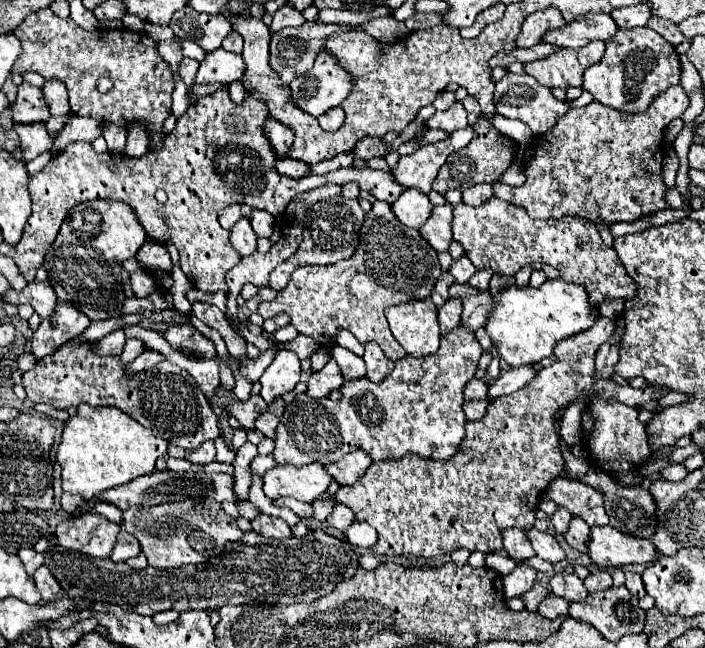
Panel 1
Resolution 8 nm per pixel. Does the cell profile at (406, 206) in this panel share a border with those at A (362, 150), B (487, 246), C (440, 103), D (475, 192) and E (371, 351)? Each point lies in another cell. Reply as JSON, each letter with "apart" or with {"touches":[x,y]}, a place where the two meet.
{"A":"apart","B":"apart","C":"apart","D":"apart","E":"apart"}

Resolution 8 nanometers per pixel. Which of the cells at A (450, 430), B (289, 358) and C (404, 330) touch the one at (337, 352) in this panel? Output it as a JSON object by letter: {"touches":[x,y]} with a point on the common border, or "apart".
{"A":{"touches":[354,378]},"B":"apart","C":"apart"}

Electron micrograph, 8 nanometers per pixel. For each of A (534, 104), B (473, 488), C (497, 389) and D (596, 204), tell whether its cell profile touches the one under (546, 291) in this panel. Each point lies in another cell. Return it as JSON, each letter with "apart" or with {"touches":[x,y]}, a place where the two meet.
{"A":"apart","B":{"touches":[573,335]},"C":{"touches":[524,364]},"D":"apart"}

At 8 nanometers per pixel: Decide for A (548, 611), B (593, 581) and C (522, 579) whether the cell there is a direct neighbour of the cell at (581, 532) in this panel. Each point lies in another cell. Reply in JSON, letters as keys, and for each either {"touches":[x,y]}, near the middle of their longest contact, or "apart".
{"A":"apart","B":"apart","C":"apart"}

